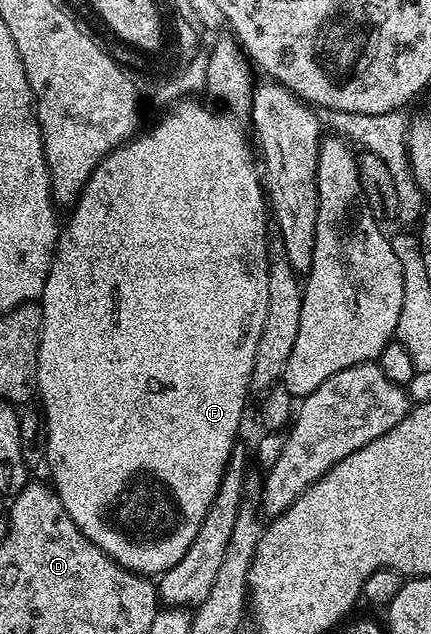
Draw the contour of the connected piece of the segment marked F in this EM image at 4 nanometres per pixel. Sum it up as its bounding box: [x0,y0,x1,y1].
[36,100,270,576]

